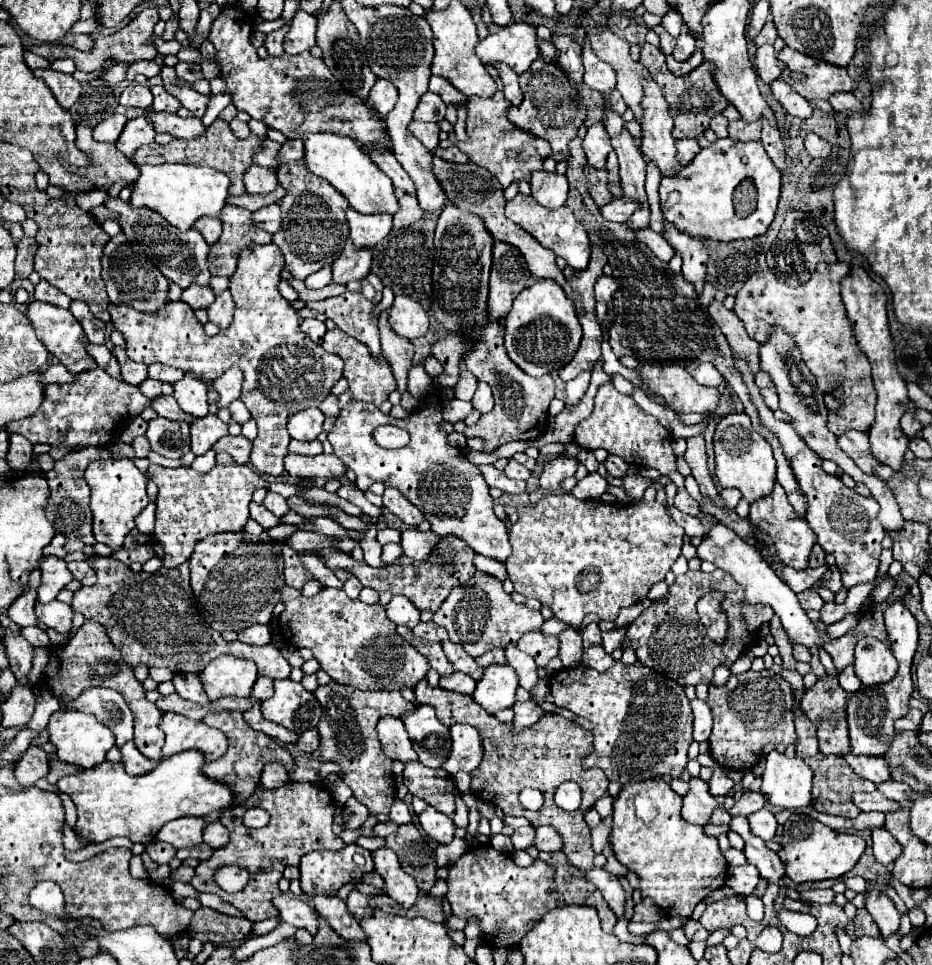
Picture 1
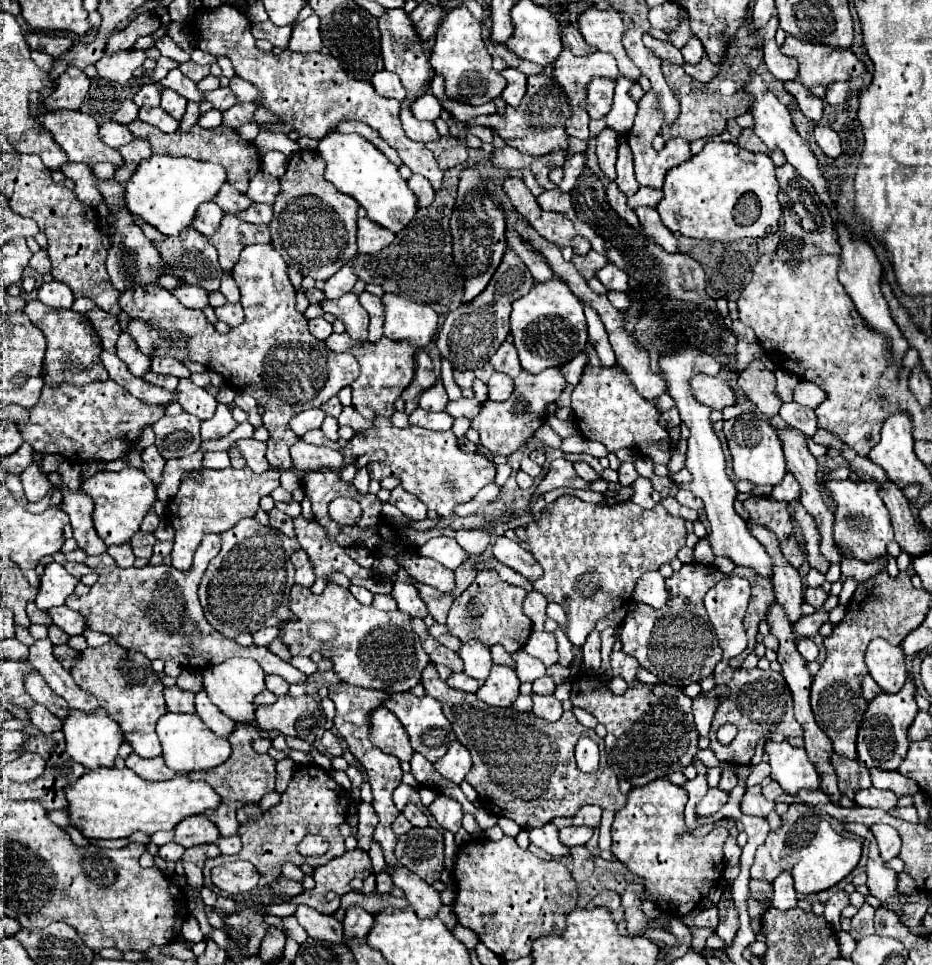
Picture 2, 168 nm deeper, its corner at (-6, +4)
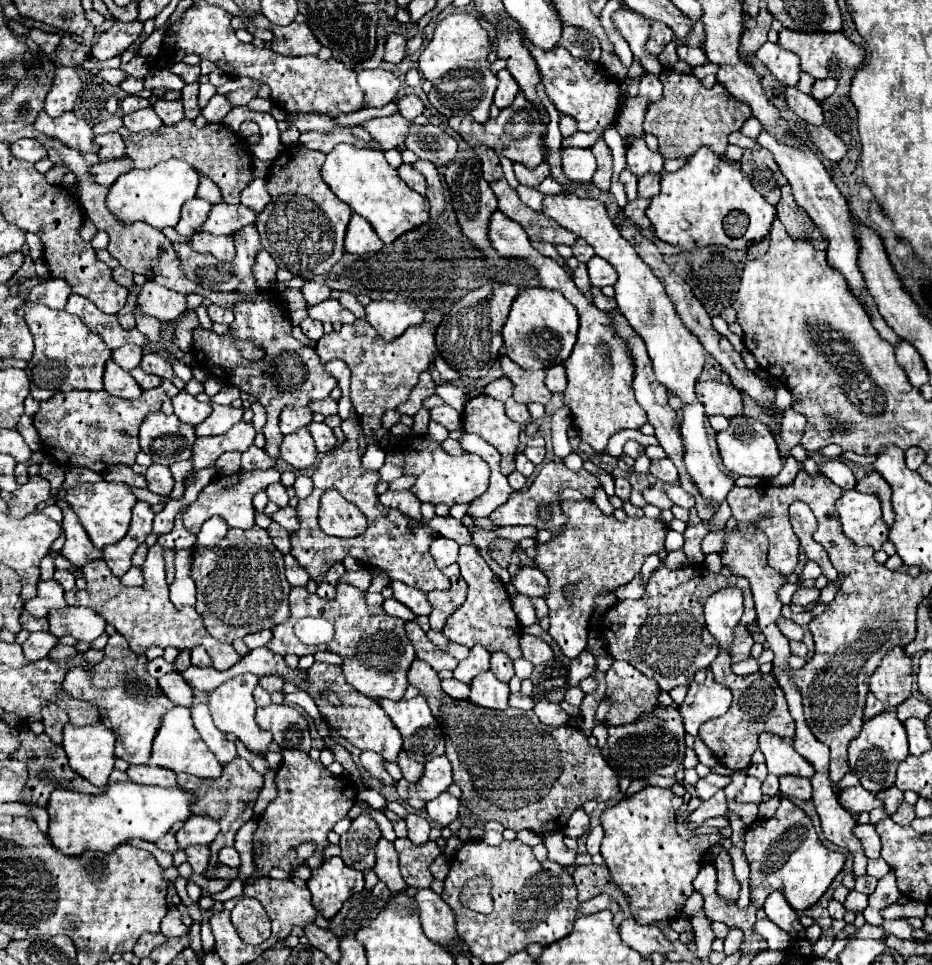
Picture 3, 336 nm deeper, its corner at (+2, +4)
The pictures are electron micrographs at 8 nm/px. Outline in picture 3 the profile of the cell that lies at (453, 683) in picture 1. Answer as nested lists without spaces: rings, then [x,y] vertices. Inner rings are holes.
[[[450,678],[450,680],[442,680],[442,690],[456,700],[466,700],[470,694],[470,684],[462,684],[462,682]]]

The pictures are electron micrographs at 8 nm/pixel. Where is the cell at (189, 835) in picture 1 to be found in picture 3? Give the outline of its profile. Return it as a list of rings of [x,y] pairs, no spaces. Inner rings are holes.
[[[190,816],[184,826],[176,832],[178,846],[188,848],[192,844],[210,844],[216,834],[220,832],[220,826],[214,818],[210,816]]]

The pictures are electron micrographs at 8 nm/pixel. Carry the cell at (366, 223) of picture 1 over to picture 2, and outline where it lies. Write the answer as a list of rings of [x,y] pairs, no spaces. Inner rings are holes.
[[[358,210],[358,252],[360,254],[374,254],[382,250],[386,244],[394,240],[394,234],[384,226],[374,224],[366,212]]]

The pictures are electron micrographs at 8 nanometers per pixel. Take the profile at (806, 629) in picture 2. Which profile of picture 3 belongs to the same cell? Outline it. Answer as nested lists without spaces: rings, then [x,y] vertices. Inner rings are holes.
[[[780,616],[778,618],[778,628],[780,628],[780,632],[788,638],[788,640],[802,640],[802,636],[804,636],[804,630],[798,626],[798,624],[794,624],[794,622],[790,622],[788,618],[784,618],[784,616]]]

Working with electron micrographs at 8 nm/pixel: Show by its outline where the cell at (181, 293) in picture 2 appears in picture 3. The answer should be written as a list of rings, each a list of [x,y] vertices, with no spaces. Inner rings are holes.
[[[146,282],[140,292],[140,302],[136,312],[142,316],[152,316],[156,320],[174,320],[186,308],[186,296],[176,294],[156,282]]]

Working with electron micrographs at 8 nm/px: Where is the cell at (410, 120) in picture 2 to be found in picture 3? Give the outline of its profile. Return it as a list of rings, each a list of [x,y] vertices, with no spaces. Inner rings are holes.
[[[400,112],[388,116],[388,118],[370,118],[360,124],[384,150],[390,150],[394,146],[402,146],[404,138],[408,134],[410,122],[406,122]]]

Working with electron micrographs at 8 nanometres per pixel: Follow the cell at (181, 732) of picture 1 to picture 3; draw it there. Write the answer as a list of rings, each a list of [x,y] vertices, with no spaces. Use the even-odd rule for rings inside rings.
[[[178,706],[164,716],[162,728],[158,730],[158,734],[154,738],[152,756],[150,756],[148,764],[168,768],[172,772],[188,772],[198,778],[220,778],[220,774],[222,774],[222,766],[212,756],[212,752],[206,748],[204,740],[200,738],[198,730],[192,724],[190,708],[184,708],[184,706]]]

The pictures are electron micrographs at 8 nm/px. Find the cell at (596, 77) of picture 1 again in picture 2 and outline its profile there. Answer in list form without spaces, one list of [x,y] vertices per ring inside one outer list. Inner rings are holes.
[[[596,78],[588,84],[588,114],[590,118],[602,118],[612,108],[612,96],[616,78]]]

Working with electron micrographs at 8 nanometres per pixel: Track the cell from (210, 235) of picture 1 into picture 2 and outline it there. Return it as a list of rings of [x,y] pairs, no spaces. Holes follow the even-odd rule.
[[[216,202],[202,204],[202,208],[198,208],[198,216],[194,218],[192,228],[202,232],[204,236],[212,236],[216,232],[216,228],[220,226],[222,216],[224,216],[224,210]]]

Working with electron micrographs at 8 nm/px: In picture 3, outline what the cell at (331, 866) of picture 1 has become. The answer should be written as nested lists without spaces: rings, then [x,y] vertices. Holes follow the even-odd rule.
[[[336,856],[312,870],[312,878],[306,882],[306,886],[312,892],[314,908],[330,920],[350,898],[350,894],[356,894],[364,888],[364,876],[362,872],[348,868]]]

